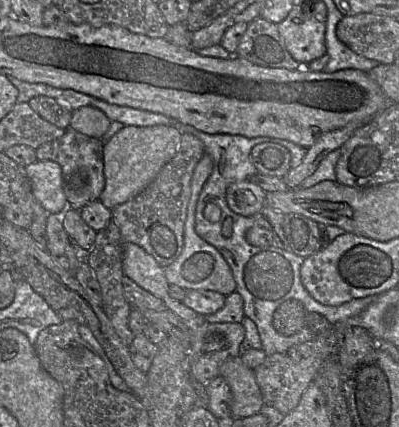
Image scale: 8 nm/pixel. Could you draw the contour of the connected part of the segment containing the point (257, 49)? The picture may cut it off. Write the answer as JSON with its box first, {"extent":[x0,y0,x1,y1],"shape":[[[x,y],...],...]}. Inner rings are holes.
{"extent":[235,17,310,71],"shape":[[[260,17],[248,23],[235,55],[262,67],[310,71],[308,64],[292,58],[278,31],[278,24]]]}

